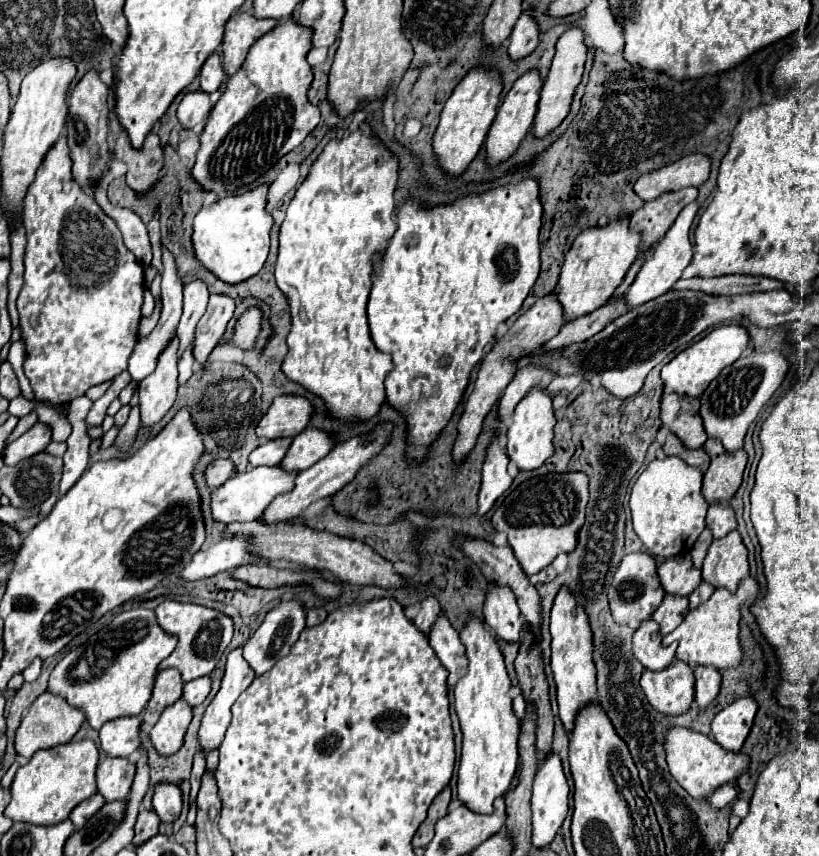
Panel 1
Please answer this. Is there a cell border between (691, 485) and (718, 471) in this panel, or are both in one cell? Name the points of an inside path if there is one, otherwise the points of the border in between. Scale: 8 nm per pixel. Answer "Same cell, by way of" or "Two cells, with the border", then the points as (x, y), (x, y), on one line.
Two cells, with the border (704, 473), (702, 479), (702, 495), (705, 497), (705, 500), (710, 505)

